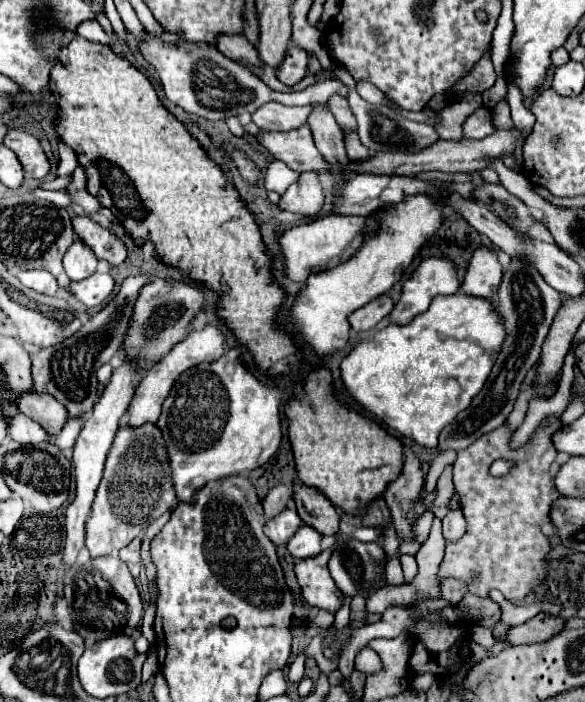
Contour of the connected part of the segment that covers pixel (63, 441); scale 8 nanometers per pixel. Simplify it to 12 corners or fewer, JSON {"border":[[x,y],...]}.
{"border":[[85,414],[71,418],[59,436],[51,436],[59,448],[71,448],[79,436]]}

